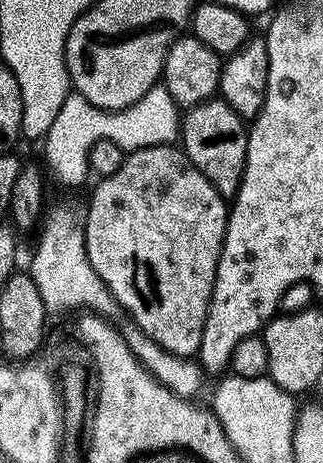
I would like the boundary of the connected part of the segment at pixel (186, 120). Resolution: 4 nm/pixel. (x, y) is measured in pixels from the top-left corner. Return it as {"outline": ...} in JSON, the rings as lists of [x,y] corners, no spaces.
{"outline":[[[220,96],[208,98],[198,106],[190,106],[184,111],[179,131],[179,146],[207,180],[226,200],[237,196],[241,187],[245,161],[247,160],[247,144],[249,131],[244,117],[234,108],[231,102],[226,102]]]}

